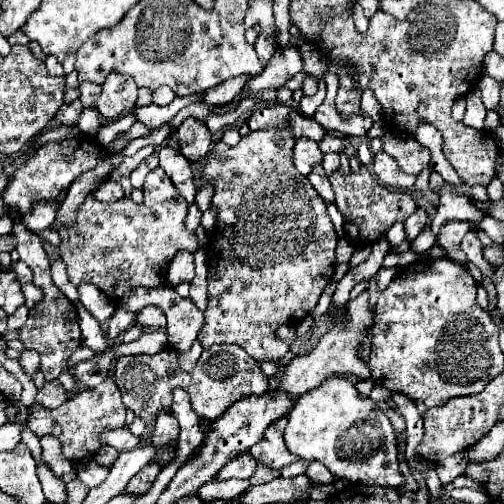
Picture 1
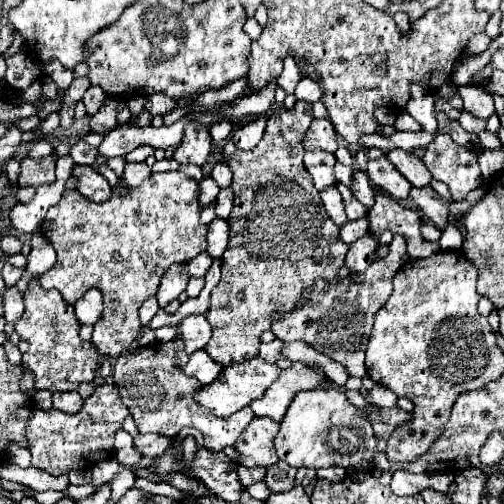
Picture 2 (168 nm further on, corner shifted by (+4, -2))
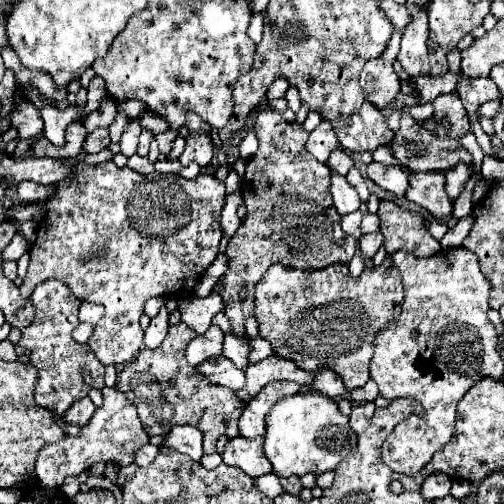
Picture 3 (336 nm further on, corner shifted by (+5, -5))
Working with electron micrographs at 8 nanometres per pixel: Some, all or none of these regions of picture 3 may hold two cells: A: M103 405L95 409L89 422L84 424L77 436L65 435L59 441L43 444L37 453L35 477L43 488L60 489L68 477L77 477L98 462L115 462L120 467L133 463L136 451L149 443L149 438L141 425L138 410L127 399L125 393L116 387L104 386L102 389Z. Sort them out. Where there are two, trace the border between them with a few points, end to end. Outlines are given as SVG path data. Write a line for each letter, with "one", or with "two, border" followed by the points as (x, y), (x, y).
A: one

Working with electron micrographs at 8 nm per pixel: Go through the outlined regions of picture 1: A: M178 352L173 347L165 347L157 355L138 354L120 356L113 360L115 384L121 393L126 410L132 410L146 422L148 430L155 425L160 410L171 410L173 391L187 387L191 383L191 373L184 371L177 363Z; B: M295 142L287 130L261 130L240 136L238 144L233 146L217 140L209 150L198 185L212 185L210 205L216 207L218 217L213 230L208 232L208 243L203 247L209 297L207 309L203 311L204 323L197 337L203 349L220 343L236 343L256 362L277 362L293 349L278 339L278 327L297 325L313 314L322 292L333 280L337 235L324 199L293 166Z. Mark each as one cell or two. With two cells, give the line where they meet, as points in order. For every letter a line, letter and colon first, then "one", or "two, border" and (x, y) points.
A: one
B: one

